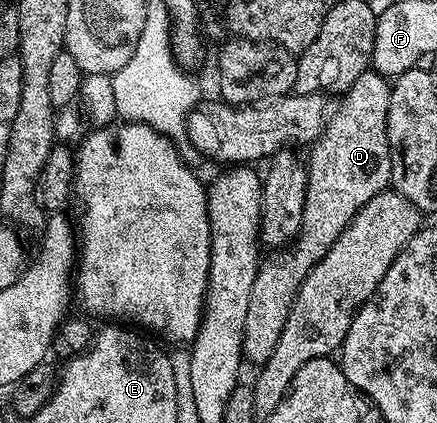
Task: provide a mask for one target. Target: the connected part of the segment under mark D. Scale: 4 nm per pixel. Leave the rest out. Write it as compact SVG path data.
M368 68L353 82L348 90L344 90L338 99L339 107L330 111L325 125L318 138L310 143L311 155L306 155L307 191L303 208L303 223L295 241L270 251L271 254L259 263L259 271L253 280L253 288L249 291L249 308L245 311L243 328L243 356L248 363L261 364L269 360L273 348L277 348L277 336L281 336L281 328L285 328L285 320L289 316L289 308L293 308L293 300L301 288L307 273L329 252L329 248L337 240L337 236L351 223L353 216L362 206L369 204L373 196L391 186L391 153L387 139L387 117L389 116L390 81Z

